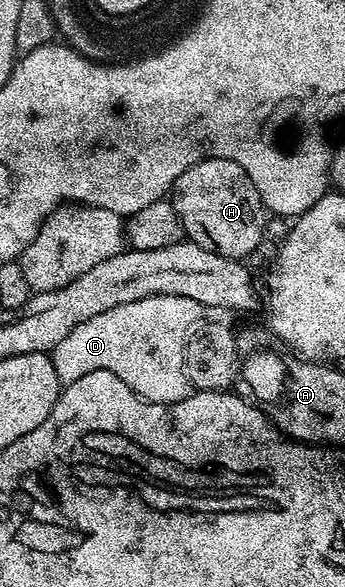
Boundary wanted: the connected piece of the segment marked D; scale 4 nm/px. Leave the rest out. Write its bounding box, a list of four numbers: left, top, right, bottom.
[51,295,205,386]

